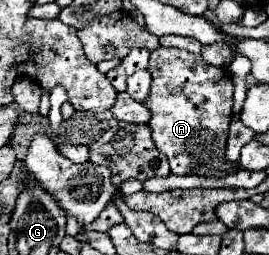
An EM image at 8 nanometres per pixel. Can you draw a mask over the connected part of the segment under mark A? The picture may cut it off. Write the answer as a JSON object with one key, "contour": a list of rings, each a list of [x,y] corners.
{"contour":[[[157,47],[151,51],[149,57],[149,73],[153,77],[151,93],[145,101],[145,107],[151,111],[151,133],[155,145],[161,153],[167,155],[171,173],[175,175],[195,175],[199,169],[213,169],[219,173],[233,173],[231,169],[235,163],[229,163],[225,157],[227,147],[227,133],[229,123],[233,119],[233,83],[227,69],[217,69],[205,63],[201,57],[193,61],[193,53],[185,49],[171,49],[171,47]]]}

